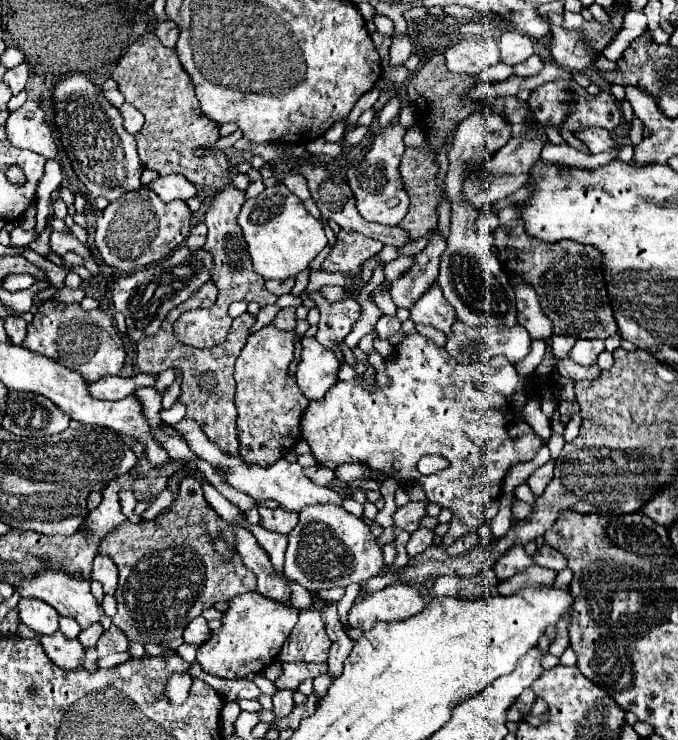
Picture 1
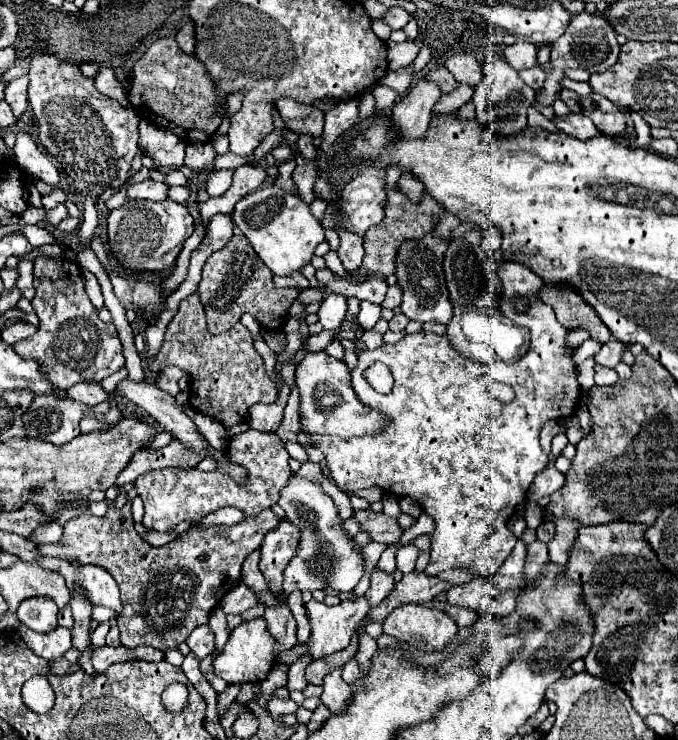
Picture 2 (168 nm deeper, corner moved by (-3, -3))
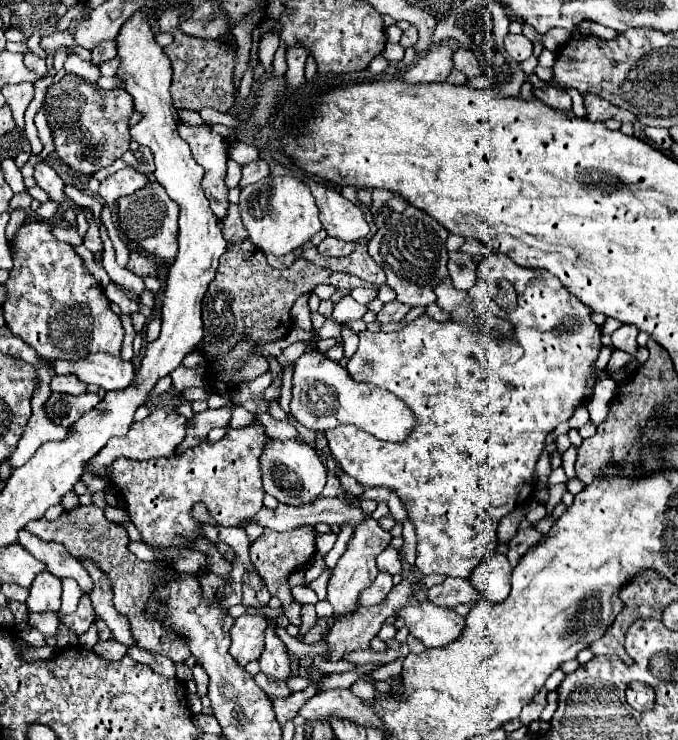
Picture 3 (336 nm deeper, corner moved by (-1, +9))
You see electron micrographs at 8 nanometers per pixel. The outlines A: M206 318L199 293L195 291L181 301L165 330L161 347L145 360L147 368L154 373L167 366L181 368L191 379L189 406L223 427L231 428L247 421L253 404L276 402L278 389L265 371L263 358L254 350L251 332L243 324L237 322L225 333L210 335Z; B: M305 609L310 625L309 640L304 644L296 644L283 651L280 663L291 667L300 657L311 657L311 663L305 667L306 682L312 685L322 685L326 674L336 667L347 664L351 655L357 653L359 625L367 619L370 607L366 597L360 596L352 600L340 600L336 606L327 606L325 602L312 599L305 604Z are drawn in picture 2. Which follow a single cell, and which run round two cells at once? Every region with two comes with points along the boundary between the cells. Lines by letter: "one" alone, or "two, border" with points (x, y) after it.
A: one
B: two, border (357, 632), (342, 649), (312, 660)

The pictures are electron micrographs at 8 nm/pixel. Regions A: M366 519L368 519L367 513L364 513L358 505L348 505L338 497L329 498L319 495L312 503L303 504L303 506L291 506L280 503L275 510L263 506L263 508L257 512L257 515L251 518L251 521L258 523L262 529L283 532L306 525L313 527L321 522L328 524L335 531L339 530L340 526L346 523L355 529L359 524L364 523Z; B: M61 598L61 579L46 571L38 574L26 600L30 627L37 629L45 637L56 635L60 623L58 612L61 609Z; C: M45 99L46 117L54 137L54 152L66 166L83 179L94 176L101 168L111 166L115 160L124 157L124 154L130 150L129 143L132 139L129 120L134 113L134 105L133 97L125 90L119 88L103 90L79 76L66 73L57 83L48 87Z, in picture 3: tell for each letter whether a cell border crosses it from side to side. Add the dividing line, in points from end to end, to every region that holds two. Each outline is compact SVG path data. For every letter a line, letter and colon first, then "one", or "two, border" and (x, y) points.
A: one
B: two, border (29, 611), (44, 612), (48, 610), (57, 613)
C: one

